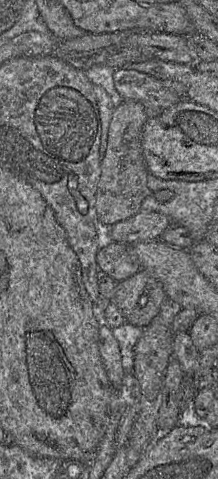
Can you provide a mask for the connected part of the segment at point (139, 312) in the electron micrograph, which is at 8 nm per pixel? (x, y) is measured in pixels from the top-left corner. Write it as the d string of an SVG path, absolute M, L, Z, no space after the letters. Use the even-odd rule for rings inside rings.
M140 269L130 278L117 283L110 301L117 306L126 323L145 327L158 315L167 299L161 282Z

